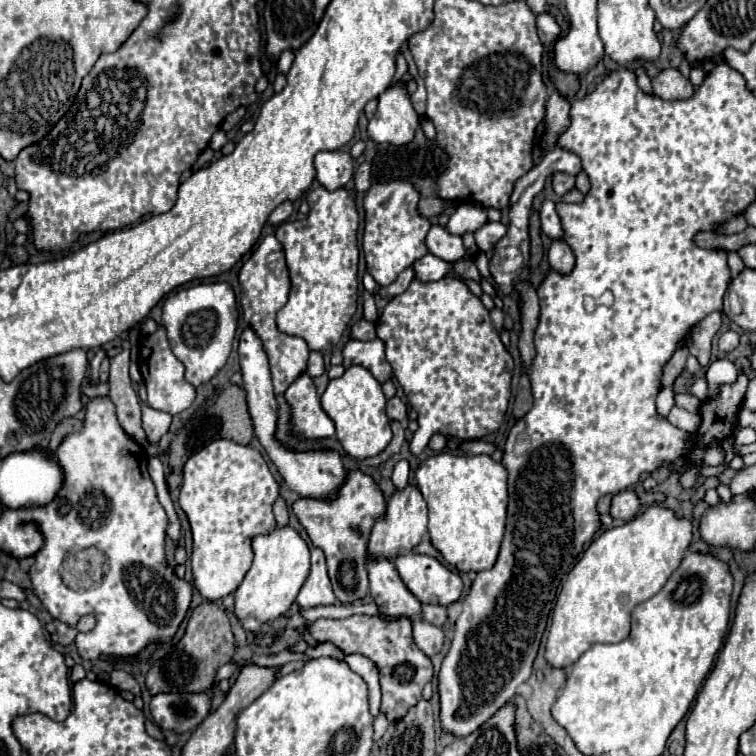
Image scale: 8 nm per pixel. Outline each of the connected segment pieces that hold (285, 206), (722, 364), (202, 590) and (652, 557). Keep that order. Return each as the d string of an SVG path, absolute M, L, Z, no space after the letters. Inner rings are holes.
M285 200L283 204L279 204L275 210L273 210L273 214L269 216L269 224L273 224L273 226L277 226L277 224L281 224L281 222L285 222L289 216L291 216L291 212L293 212L293 202L289 202L289 200Z
M727 358L711 362L709 368L707 368L707 384L709 384L707 398L719 396L721 386L723 384L733 384L733 382L737 382L737 368Z
M221 438L187 460L179 504L193 532L193 586L203 598L215 602L237 590L253 558L251 540L257 534L273 532L277 526L271 510L277 496L279 486L273 474L263 456L251 446Z
M649 506L643 514L619 528L605 530L585 550L583 558L567 574L557 598L545 644L545 660L551 668L571 668L593 644L615 644L629 636L631 610L655 596L677 570L691 542L691 522L677 518L669 508Z

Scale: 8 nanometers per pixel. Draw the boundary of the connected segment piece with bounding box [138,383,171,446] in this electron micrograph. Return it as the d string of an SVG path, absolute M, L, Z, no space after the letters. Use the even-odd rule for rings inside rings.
M143 383L138 384L138 396L142 400L142 427L147 432L147 440L149 444L157 446L161 436L169 430L171 426L171 416L167 416L165 412L159 412L159 410L153 410L149 404L147 404L147 392Z

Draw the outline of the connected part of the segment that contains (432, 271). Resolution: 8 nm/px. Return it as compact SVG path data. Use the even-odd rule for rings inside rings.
M425 254L421 260L413 264L413 270L419 282L433 282L447 276L451 272L451 264L447 264L445 260L439 260L437 256Z

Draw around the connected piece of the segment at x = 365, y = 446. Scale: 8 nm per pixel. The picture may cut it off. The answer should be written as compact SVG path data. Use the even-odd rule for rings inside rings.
M351 366L341 378L329 382L325 394L321 396L321 406L335 422L337 440L349 456L365 460L381 454L387 448L387 444L391 442L391 428L385 414L385 402L387 400L383 396L381 384L371 376L371 372L361 366Z

